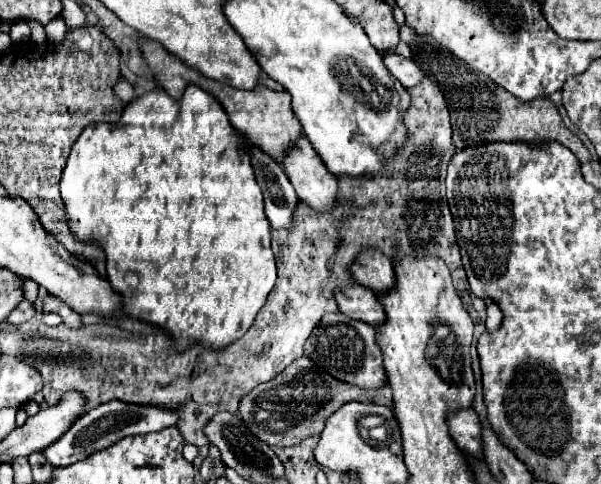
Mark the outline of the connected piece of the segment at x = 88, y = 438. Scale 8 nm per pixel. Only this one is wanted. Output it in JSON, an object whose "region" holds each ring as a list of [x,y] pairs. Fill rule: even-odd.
{"region":[[[109,401],[99,405],[97,409],[89,411],[87,415],[83,415],[83,419],[77,419],[71,429],[57,439],[55,443],[51,443],[43,453],[47,455],[47,459],[57,465],[57,467],[65,467],[77,461],[87,459],[87,455],[101,451],[117,441],[121,441],[123,437],[129,435],[143,435],[143,433],[151,433],[151,431],[159,431],[165,427],[175,425],[179,419],[177,411],[167,411],[161,407],[143,407],[143,405],[131,405],[131,403],[121,403],[121,401]]]}

